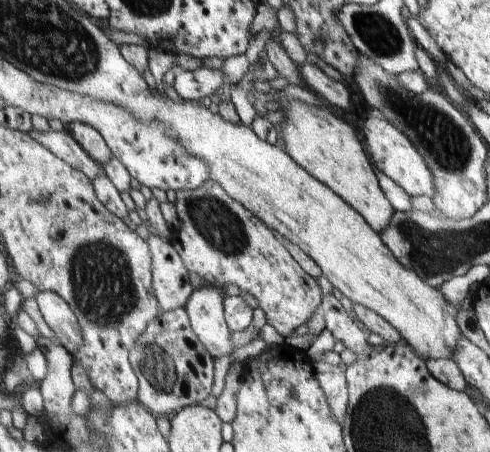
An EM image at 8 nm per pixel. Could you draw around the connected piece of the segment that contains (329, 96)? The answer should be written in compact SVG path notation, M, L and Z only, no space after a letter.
M304 63L300 69L303 79L318 95L339 109L347 109L351 105L351 93L341 81L331 79L327 73L313 63Z

